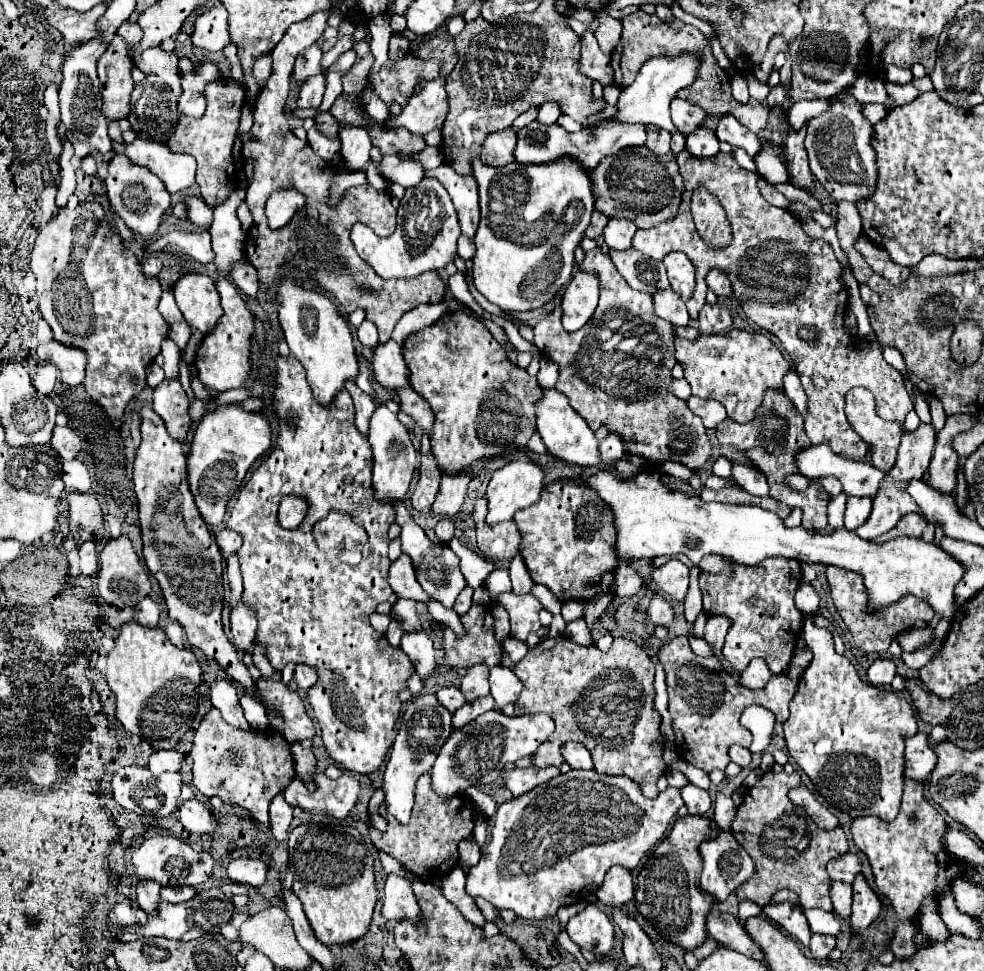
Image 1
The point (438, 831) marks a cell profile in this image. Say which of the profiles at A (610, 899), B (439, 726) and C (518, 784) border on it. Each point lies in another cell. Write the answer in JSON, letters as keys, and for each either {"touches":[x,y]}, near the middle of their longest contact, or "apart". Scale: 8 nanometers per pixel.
{"A":"apart","B":{"touches":[412,804]},"C":"apart"}

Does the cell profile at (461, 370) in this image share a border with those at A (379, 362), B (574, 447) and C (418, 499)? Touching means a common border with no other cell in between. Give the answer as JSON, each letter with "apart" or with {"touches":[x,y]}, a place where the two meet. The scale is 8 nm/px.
{"A":{"touches":[405,364]},"B":{"touches":[535,409]},"C":{"touches":[436,463]}}

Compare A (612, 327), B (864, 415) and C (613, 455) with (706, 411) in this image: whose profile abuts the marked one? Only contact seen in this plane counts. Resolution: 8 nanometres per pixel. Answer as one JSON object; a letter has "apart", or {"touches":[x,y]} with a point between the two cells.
{"A":{"touches":[695,414]},"B":"apart","C":"apart"}

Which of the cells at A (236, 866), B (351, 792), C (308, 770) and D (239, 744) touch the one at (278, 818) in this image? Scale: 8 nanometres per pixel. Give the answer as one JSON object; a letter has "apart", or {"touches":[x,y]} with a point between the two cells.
{"A":"apart","B":{"touches":[286,800]},"C":"apart","D":{"touches":[270,804]}}

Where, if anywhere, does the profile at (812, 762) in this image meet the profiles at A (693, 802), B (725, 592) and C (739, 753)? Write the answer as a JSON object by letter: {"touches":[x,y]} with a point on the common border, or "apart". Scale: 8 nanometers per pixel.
{"A":"apart","B":{"touches":[801,625]},"C":"apart"}

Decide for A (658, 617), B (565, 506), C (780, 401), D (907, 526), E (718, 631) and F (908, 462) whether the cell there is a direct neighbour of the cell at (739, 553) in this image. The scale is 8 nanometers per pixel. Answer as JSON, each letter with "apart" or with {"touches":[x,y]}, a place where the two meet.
{"A":"apart","B":{"touches":[612,513]},"C":{"touches":[809,529]},"D":{"touches":[897,537]},"E":"apart","F":{"touches":[862,538]}}

